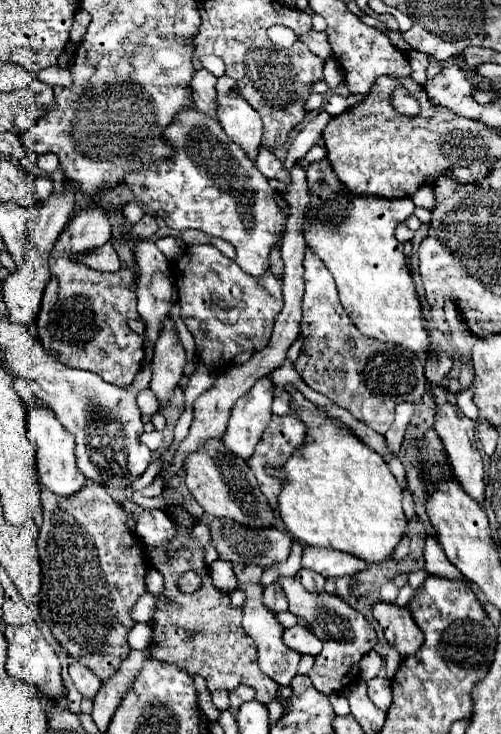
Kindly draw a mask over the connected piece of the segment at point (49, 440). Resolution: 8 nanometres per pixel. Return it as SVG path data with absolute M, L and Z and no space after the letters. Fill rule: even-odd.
M32 404L26 408L26 428L28 428L28 438L34 440L36 444L36 470L42 476L42 486L50 488L52 492L60 496L70 496L72 492L78 492L84 484L86 478L80 474L76 466L76 454L74 454L74 436L66 432L66 428L58 422L52 410L48 410L44 404Z

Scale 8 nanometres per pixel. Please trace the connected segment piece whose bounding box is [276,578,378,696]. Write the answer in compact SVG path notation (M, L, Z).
M278 578L276 584L280 584L284 594L288 596L288 610L298 612L300 622L308 624L310 630L314 632L314 636L320 638L324 644L320 658L316 658L314 668L308 674L312 680L312 686L326 696L330 696L334 692L342 692L346 686L350 686L354 680L358 680L358 676L360 676L358 664L360 664L362 656L368 654L378 642L376 630L358 610L350 608L336 594L308 592L296 578Z

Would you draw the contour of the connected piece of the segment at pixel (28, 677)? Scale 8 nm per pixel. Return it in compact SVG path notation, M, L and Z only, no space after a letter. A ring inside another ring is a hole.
M36 622L4 628L4 636L8 642L8 660L6 660L6 672L18 680L28 682L34 686L46 700L50 702L66 702L66 688L60 676L60 658L54 652L54 648L44 640L42 632L38 630Z

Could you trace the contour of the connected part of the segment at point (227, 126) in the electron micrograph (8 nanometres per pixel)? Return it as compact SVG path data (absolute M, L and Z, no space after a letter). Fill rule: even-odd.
M230 76L218 78L216 84L216 106L218 106L218 122L224 132L240 144L240 148L254 160L256 150L262 138L262 120L254 108L240 96L236 80Z

